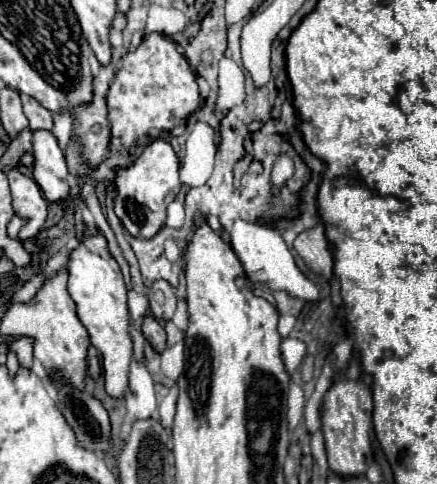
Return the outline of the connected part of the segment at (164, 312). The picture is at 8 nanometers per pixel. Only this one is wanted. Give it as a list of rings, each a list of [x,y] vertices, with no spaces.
[[[155,281],[149,287],[149,305],[155,319],[171,319],[177,309],[177,297],[167,281]]]

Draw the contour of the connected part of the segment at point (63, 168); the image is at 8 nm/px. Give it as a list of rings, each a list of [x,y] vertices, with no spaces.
[[[47,129],[33,131],[33,149],[31,155],[35,157],[33,165],[33,179],[39,183],[41,191],[49,201],[67,199],[71,185],[69,185],[69,171],[65,163],[65,155],[57,145],[57,139]]]

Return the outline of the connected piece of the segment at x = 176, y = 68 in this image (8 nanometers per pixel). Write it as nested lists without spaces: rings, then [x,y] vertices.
[[[151,33],[135,51],[123,57],[107,93],[111,137],[117,137],[127,149],[137,145],[141,137],[147,137],[151,129],[175,129],[199,107],[201,95],[191,65],[175,49],[175,43],[161,33]]]

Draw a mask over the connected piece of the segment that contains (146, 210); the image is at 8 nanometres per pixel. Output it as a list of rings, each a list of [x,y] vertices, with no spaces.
[[[157,139],[145,147],[141,157],[127,169],[117,169],[117,197],[115,197],[115,213],[121,219],[123,227],[141,239],[151,239],[165,223],[165,209],[181,191],[179,181],[179,159],[173,147]]]

